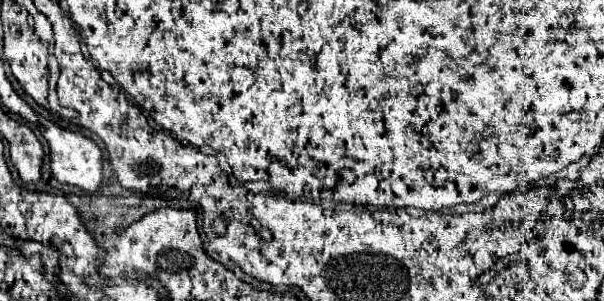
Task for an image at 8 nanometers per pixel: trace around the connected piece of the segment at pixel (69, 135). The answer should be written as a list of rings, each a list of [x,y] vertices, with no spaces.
[[[43,120],[41,126],[43,126],[43,138],[47,140],[49,150],[51,150],[51,156],[49,156],[51,158],[51,176],[63,184],[81,188],[85,194],[95,192],[101,184],[101,150],[99,150],[99,146],[91,138],[87,138],[79,132],[63,130],[63,128],[55,126],[53,122]]]

